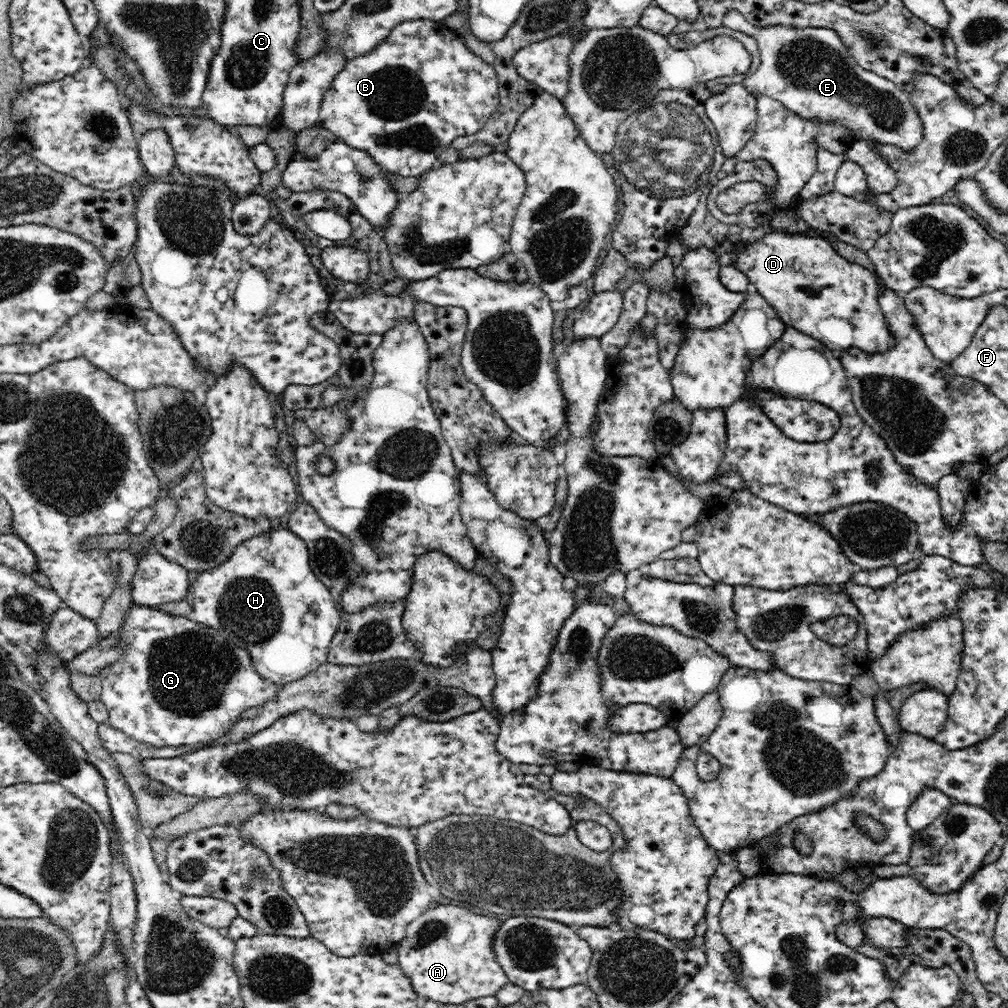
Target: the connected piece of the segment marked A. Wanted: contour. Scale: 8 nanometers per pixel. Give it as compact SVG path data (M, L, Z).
M439 904L408 923L404 940L396 946L399 967L411 979L420 1001L462 1004L475 998L491 997L509 983L496 962L494 940L501 920L480 916L458 905Z

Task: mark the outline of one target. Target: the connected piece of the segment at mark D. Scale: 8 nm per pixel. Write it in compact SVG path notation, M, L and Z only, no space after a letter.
M770 227L770 232L767 232L762 240L740 250L732 264L749 278L752 289L757 290L768 301L786 326L794 327L801 333L823 342L834 352L856 347L876 354L877 351L886 351L893 346L892 332L878 305L878 294L881 293L882 287L876 283L874 272L838 255L822 236L808 238L800 234L784 234L774 232Z

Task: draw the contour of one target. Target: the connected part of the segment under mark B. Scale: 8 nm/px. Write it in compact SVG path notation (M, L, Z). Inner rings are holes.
M418 18L408 22L401 22L398 26L392 28L392 32L388 34L388 38L385 38L384 42L380 43L380 46L376 46L368 54L362 54L356 56L356 58L352 58L334 76L334 80L330 83L331 87L324 93L319 112L319 126L332 132L337 139L348 144L348 146L352 146L358 150L364 150L364 152L370 154L373 162L376 162L376 165L379 165L384 172L393 173L402 177L420 178L426 171L430 171L438 165L439 154L443 149L449 148L456 138L477 134L487 124L487 121L492 117L496 108L500 106L497 80L498 77L493 65L489 65L479 55L474 54L452 30L444 27L444 22L434 21L428 18Z

